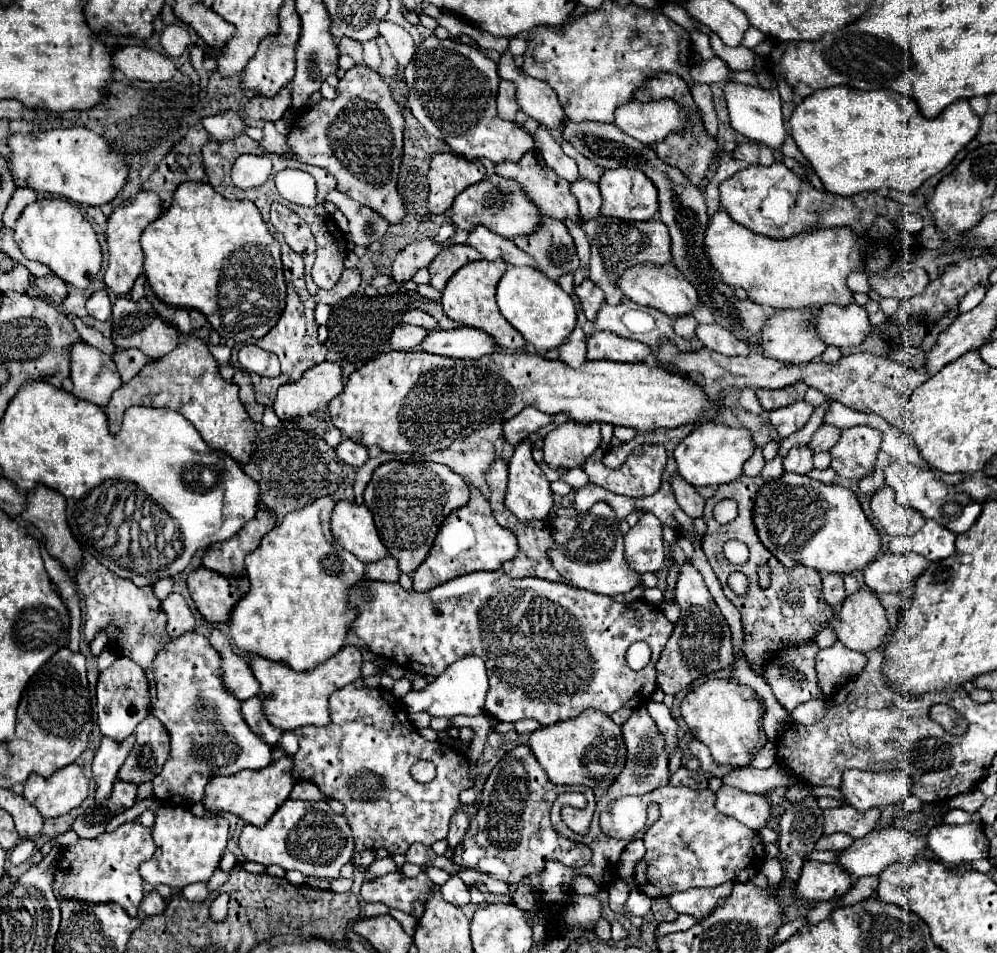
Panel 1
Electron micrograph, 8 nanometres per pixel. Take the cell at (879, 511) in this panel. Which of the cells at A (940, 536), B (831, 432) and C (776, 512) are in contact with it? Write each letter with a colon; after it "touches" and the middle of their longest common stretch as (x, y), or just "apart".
A: touches (919, 529)
B: apart
C: touches (874, 524)

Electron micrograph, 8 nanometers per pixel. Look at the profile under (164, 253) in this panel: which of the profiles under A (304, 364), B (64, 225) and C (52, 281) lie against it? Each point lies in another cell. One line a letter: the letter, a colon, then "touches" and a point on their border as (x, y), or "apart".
A: touches (285, 299)
B: apart
C: apart

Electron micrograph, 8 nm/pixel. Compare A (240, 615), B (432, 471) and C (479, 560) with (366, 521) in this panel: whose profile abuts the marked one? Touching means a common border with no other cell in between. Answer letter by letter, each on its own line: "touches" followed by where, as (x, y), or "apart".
A: touches (339, 543)
B: touches (376, 529)
C: apart

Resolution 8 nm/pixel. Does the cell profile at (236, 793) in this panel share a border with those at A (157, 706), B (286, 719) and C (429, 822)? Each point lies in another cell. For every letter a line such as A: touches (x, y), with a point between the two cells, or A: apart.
A: touches (231, 775)
B: apart
C: touches (291, 769)

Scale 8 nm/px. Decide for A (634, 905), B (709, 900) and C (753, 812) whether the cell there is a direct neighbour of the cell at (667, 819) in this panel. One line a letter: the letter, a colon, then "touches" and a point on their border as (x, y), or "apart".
A: touches (643, 893)
B: touches (701, 887)
C: touches (731, 817)

